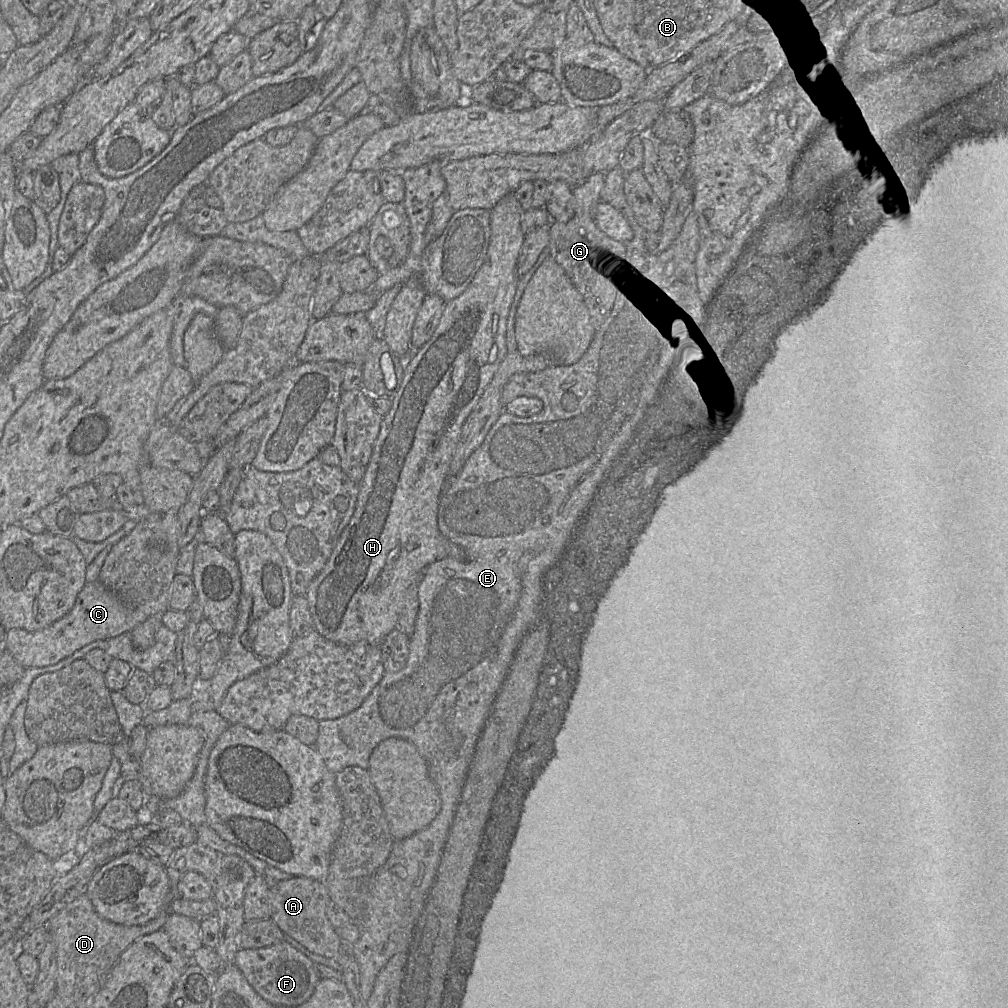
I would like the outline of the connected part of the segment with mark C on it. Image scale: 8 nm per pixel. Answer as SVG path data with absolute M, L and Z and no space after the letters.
M100 581L86 582L72 609L50 626L35 632L24 629L7 630L6 650L24 668L43 668L58 663L89 643L128 633L148 618L141 611L127 608Z

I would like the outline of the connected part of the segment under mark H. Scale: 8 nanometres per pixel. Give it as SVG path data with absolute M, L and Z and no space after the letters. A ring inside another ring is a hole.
M515 192L509 193L503 197L490 210L491 237L485 262L478 270L466 290L460 296L446 302L440 323L431 338L421 348L414 349L412 355L407 359L402 384L397 394L392 398L391 409L382 420L380 432L375 441L364 477L359 484L359 493L354 513L348 525L344 528L337 540L325 566L311 581L306 594L304 595L309 604L315 630L330 641L341 645L352 645L358 642L381 645L386 636L393 629L398 627L398 619L406 590L413 582L418 579L420 580L420 577L426 567L431 563L446 557L453 557L456 559L463 559L465 557L464 550L460 546L448 540L438 528L437 516L439 499L448 479L450 464L462 426L479 402L487 386L491 383L500 364L508 354L506 347L507 318L520 280L517 275L517 261L526 237L521 228L521 220L524 212L525 211L518 201Z

